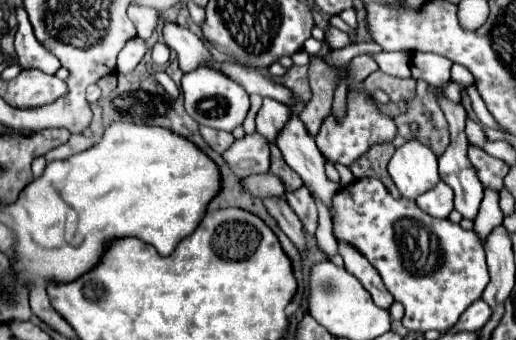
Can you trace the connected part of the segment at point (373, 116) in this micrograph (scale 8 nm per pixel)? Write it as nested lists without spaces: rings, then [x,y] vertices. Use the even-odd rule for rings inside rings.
[[[350,93],[348,95],[348,115],[342,119],[342,123],[338,123],[332,115],[328,115],[316,137],[316,145],[322,151],[322,155],[328,157],[328,161],[352,165],[352,161],[356,161],[360,153],[366,153],[366,149],[370,149],[372,145],[380,141],[391,142],[394,135],[396,135],[394,121],[388,115],[380,113],[368,95]]]

